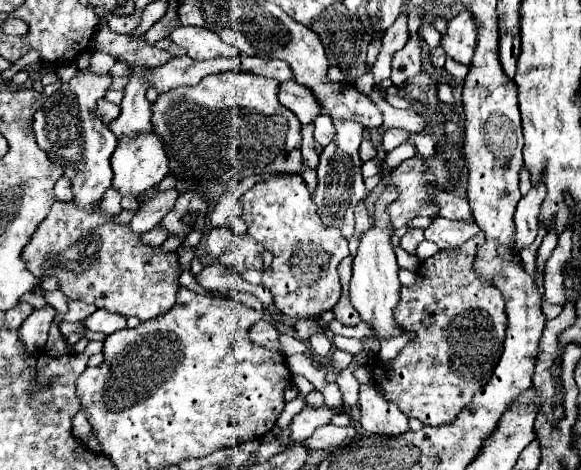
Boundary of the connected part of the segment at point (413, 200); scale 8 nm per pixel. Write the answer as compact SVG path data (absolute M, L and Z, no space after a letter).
M434 156L432 162L428 162L428 166L424 166L424 162L420 162L420 158L410 158L410 160L404 160L400 166L396 166L394 170L390 170L382 180L380 184L370 192L370 196L366 198L366 210L368 210L368 216L370 216L370 224L374 224L374 212L376 212L376 200L380 198L380 192L384 192L386 188L394 188L398 192L398 200L394 200L392 204L388 204L386 212L388 212L388 218L390 218L390 224L394 230L406 226L414 216L434 216L436 214L436 206L432 206L432 202L428 202L428 192L424 190L424 182L428 180L428 176L424 174L424 170L434 170L434 174L430 174L432 180L440 182L440 190L450 190L446 186L446 180L448 180L448 170L444 168L444 162Z

